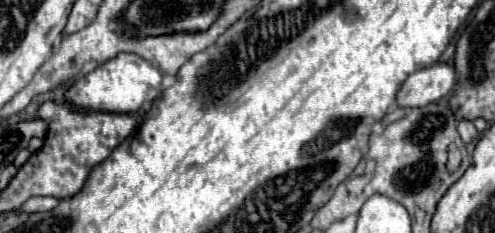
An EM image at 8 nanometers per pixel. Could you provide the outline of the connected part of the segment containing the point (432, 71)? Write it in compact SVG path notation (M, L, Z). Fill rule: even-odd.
M434 64L422 68L402 84L398 92L398 106L426 106L430 102L438 102L446 94L450 94L456 86L456 70L452 64Z

